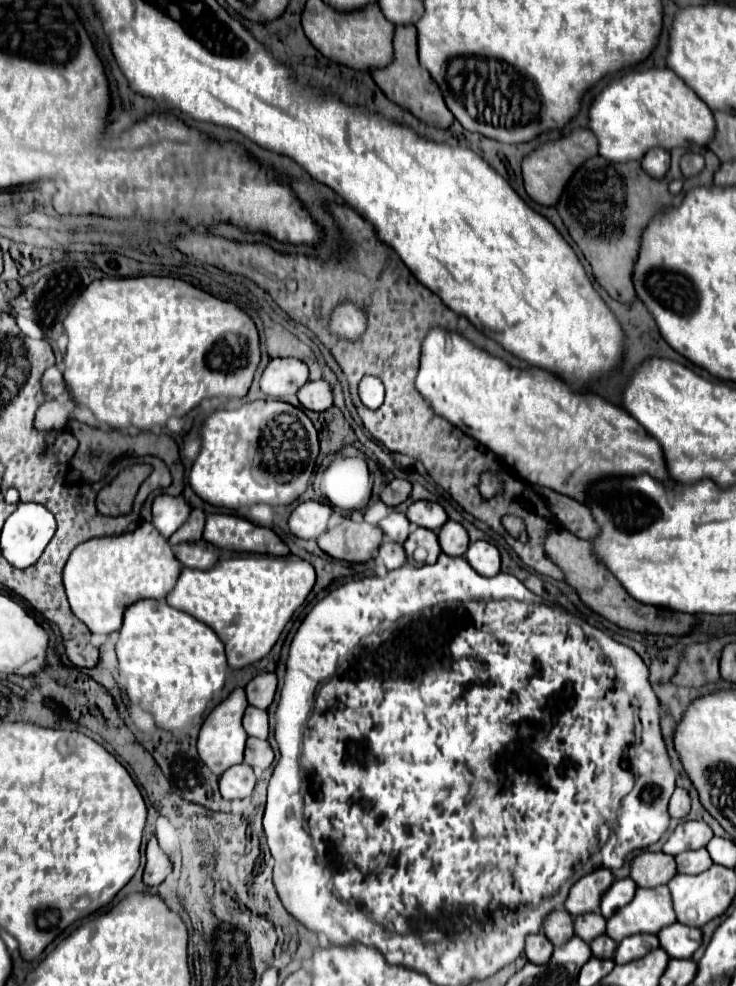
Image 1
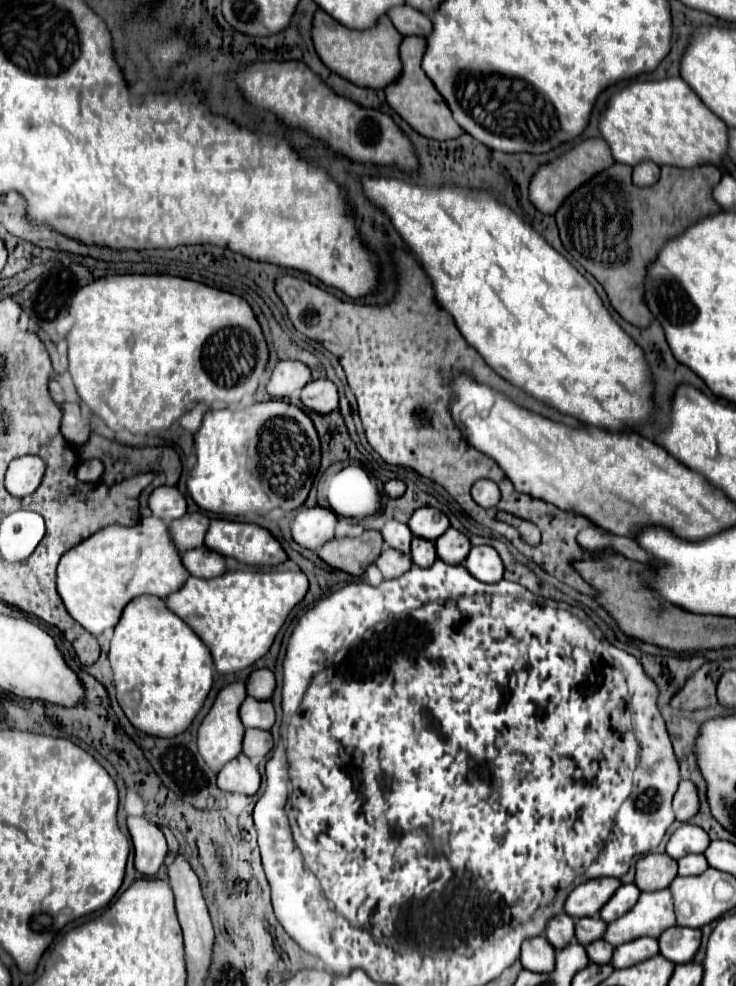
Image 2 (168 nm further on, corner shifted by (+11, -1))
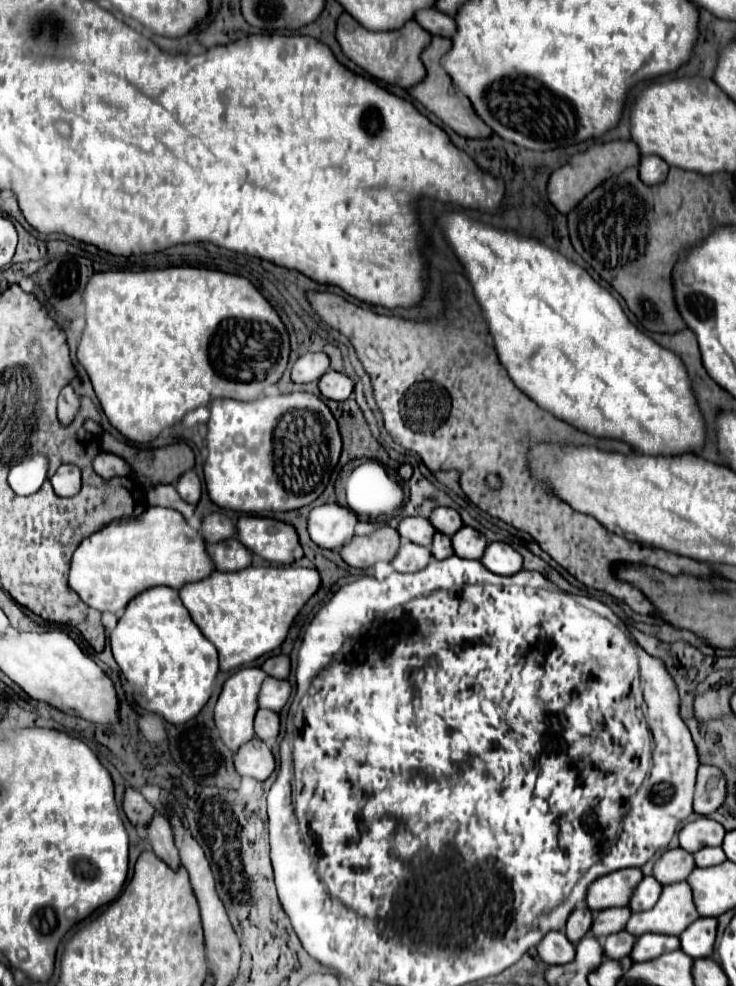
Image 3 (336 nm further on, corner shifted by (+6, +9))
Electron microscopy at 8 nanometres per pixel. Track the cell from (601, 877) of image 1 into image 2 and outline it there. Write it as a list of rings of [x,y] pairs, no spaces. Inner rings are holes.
[[[599,877],[583,885],[577,885],[567,897],[565,911],[571,917],[599,917],[601,907],[613,897],[619,885],[621,881],[611,877]]]

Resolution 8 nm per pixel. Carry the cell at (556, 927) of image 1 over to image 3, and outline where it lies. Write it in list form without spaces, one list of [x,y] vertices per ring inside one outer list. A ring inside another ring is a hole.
[[[578,905],[578,907],[570,913],[570,917],[568,917],[568,921],[566,921],[564,935],[576,945],[576,943],[588,933],[590,925],[592,925],[592,911],[590,911],[588,907],[584,907],[584,905]]]

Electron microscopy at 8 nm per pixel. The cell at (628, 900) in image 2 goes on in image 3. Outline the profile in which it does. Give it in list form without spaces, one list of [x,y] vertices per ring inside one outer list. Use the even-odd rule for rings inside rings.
[[[644,877],[638,883],[638,887],[632,891],[632,897],[628,903],[630,911],[646,911],[654,907],[654,903],[660,897],[660,891],[662,891],[662,885],[654,877]]]

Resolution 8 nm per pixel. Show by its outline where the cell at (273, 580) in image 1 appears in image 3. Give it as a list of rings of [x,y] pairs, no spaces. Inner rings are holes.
[[[250,565],[230,573],[212,571],[206,579],[184,585],[180,599],[202,635],[218,649],[220,671],[232,671],[280,647],[294,617],[318,587],[320,575],[310,567]]]

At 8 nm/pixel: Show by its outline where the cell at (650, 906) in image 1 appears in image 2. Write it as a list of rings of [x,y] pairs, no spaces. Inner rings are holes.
[[[663,889],[653,893],[641,893],[637,905],[629,913],[625,913],[625,917],[609,923],[603,939],[615,947],[637,937],[659,939],[661,933],[673,925],[677,923],[671,891]]]

